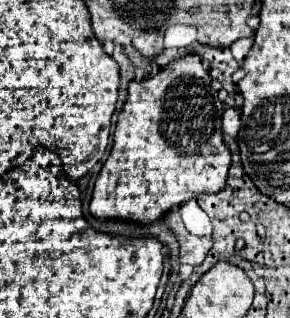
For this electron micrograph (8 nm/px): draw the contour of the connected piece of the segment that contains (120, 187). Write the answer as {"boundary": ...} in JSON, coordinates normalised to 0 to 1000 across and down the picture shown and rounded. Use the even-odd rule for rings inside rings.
{"boundary":[[[679,170],[597,189],[548,233],[514,239],[486,258],[459,252],[445,264],[438,327],[403,371],[383,484],[334,553],[307,667],[334,692],[417,686],[466,704],[521,704],[562,686],[590,654],[624,648],[659,623],[686,623],[686,610],[741,610],[769,597],[769,585],[783,579],[797,484],[769,440],[762,365],[769,321],[748,308],[721,220],[700,208]]]}

